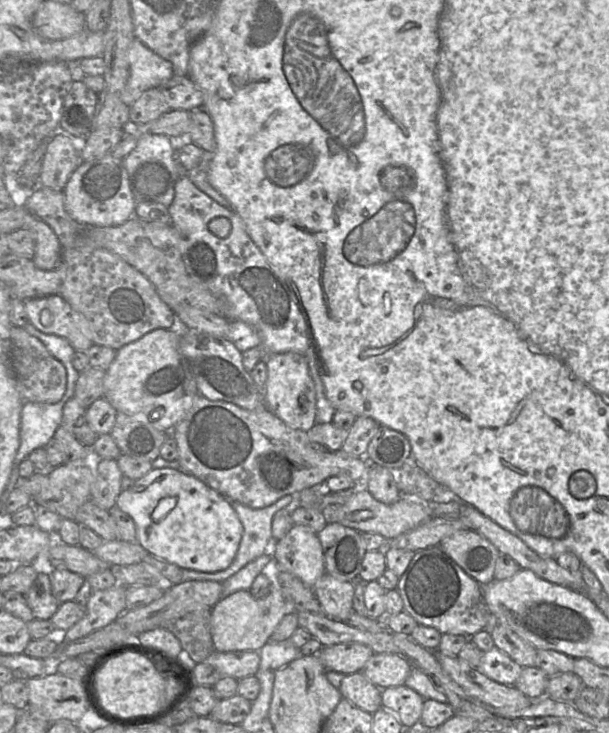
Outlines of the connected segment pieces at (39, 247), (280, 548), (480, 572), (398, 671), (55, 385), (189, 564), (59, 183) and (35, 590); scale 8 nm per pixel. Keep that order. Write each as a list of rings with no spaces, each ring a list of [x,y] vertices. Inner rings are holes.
[[[31,212],[24,217],[23,228],[35,234],[35,251],[32,258],[41,270],[51,270],[60,264],[62,247],[53,229]]]
[[[294,524],[283,538],[273,542],[271,556],[280,570],[291,573],[310,588],[326,573],[317,533],[305,525]]]
[[[470,529],[455,531],[440,544],[442,551],[481,585],[492,582],[499,550],[484,536]]]
[[[374,653],[361,673],[380,689],[405,685],[412,667],[402,657],[389,653]]]
[[[13,325],[10,330],[9,365],[20,397],[24,402],[54,404],[59,402],[65,394],[67,374],[64,365],[38,338],[28,334],[24,328]]]
[[[172,468],[152,469],[135,480],[130,488],[119,493],[116,506],[134,520],[137,530],[136,539],[148,553],[176,564],[180,568],[218,572],[228,568],[237,554],[243,525],[232,504],[224,496],[188,473]],[[135,486],[144,486],[145,489],[136,492]]]
[[[57,131],[48,141],[39,185],[63,191],[70,175],[81,163],[80,153],[67,134]]]
[[[38,572],[34,583],[23,595],[32,611],[34,619],[51,619],[61,604],[52,594],[49,574],[44,572]]]

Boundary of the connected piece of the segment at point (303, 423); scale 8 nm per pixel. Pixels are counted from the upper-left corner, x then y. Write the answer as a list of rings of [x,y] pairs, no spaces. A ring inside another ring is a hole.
[[[284,352],[267,355],[267,381],[263,389],[264,406],[293,429],[310,430],[316,423],[316,390],[306,355]]]

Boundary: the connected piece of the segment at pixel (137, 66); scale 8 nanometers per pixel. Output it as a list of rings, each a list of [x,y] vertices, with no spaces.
[[[135,38],[128,50],[130,76],[121,95],[131,106],[144,91],[158,87],[174,75],[171,62],[165,60]]]

